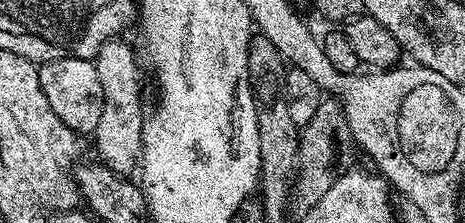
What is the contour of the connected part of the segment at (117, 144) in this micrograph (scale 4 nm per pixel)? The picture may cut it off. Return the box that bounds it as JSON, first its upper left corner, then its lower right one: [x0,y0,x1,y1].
[91,38,147,177]

